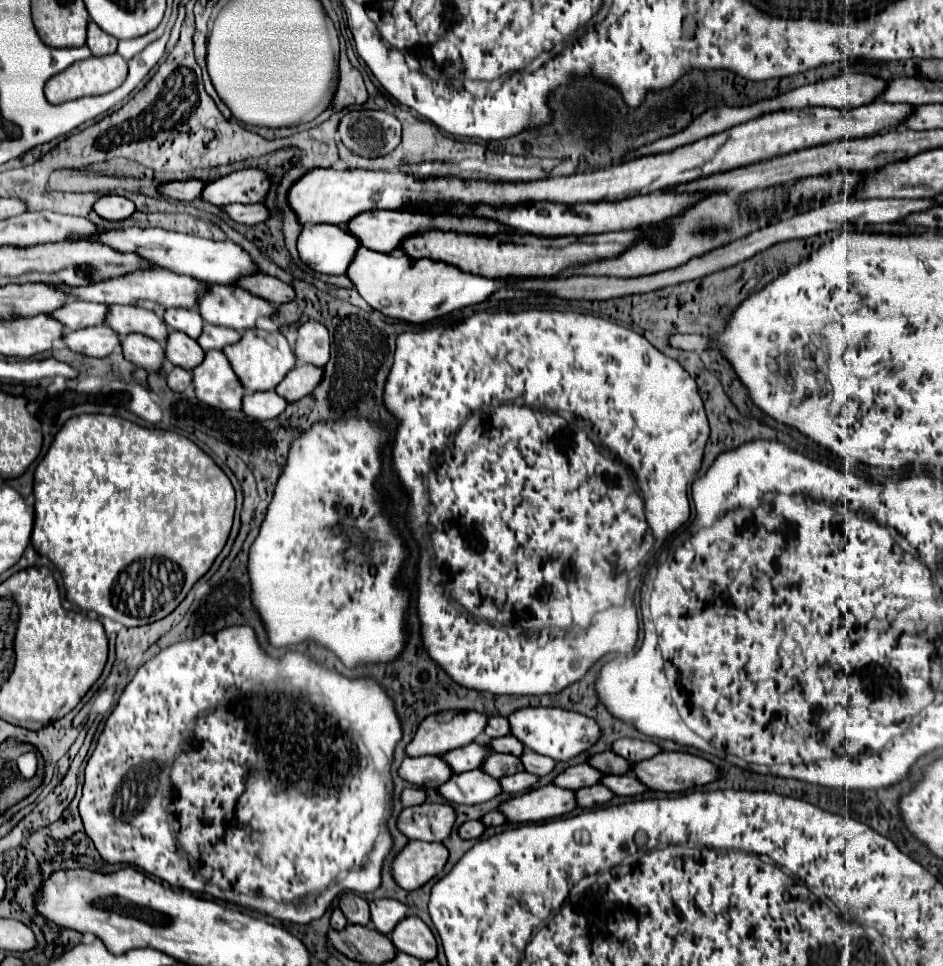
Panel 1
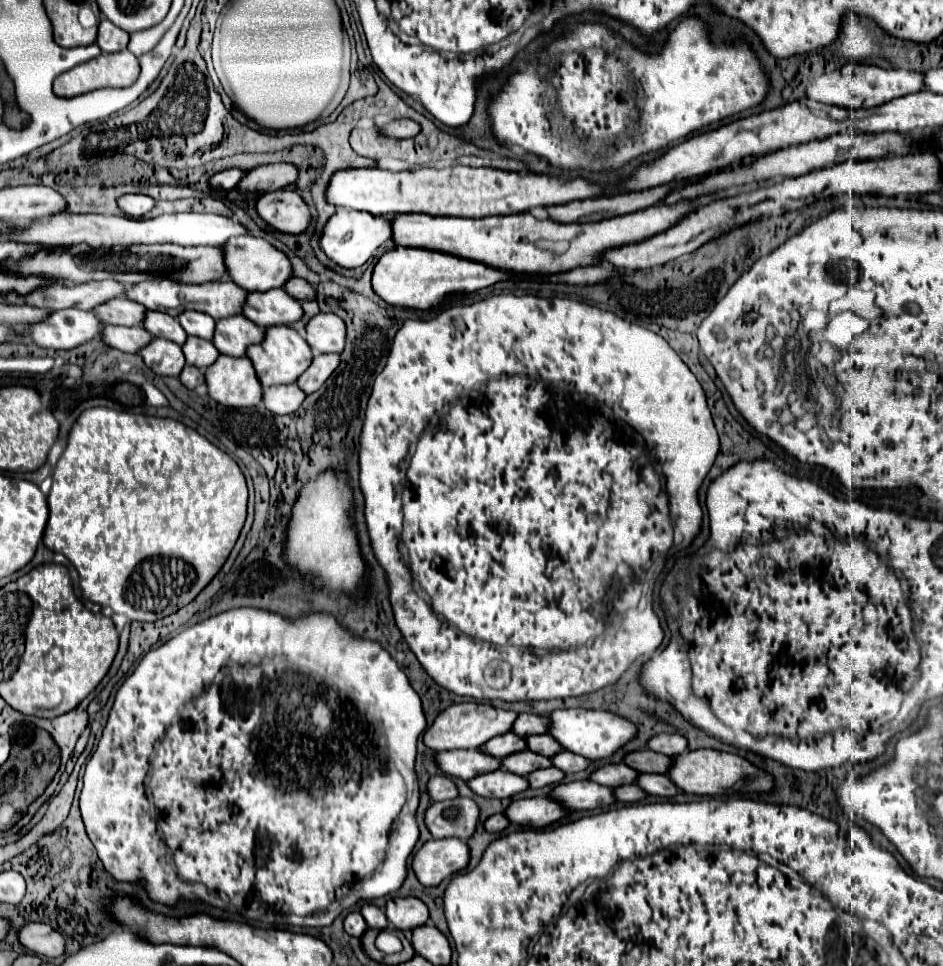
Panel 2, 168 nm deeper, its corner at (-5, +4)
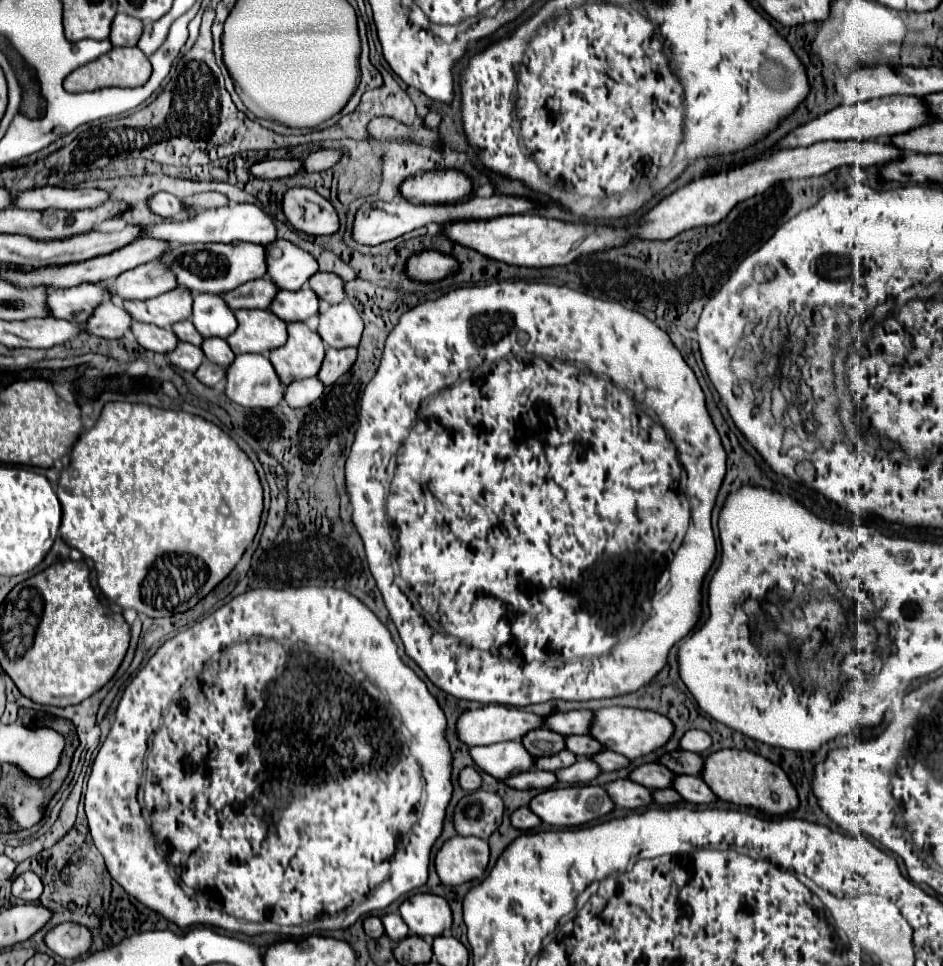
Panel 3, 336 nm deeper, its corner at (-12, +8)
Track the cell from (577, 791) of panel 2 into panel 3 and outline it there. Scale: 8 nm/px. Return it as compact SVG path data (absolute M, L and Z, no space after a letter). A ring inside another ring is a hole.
M613 780L607 782L603 788L609 798L615 800L613 804L619 808L641 808L651 802L651 790L631 780Z

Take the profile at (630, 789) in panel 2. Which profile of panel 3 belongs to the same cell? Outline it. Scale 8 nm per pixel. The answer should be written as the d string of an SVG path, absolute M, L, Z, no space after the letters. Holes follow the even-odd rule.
M661 788L661 790L651 790L653 792L653 800L661 806L665 804L673 804L673 802L679 802L679 794L673 790L673 788Z

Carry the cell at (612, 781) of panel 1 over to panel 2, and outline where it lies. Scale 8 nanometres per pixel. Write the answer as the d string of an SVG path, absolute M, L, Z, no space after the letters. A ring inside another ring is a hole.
M640 774L636 784L644 788L648 794L664 796L664 798L672 798L682 792L666 774Z

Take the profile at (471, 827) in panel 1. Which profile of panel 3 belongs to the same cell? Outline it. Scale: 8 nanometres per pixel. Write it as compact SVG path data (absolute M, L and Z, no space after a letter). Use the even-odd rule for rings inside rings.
M523 806L523 808L519 808L519 810L515 810L515 812L511 814L511 824L513 824L515 828L519 828L519 830L531 830L531 828L539 826L541 820L539 820L527 806Z

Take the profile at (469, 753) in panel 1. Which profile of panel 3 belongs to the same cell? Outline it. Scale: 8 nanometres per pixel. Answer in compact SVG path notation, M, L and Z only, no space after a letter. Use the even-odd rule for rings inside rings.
M535 728L535 730L527 732L521 738L521 742L531 756L549 756L549 754L557 754L565 748L563 736L547 730L547 728Z

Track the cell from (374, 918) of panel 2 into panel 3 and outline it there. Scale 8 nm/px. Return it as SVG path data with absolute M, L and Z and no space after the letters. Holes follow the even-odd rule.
M385 914L385 916L381 916L381 922L385 926L385 934L393 942L399 942L401 938L405 938L409 934L409 928L407 928L407 924L403 922L403 918L399 914Z

